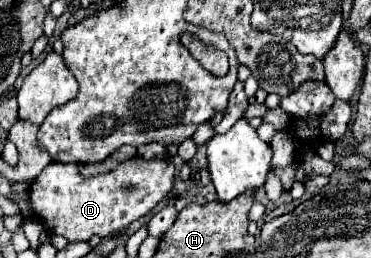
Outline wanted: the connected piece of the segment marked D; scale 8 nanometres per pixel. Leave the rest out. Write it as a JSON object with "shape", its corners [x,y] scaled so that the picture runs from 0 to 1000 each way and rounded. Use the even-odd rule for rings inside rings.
{"shape":[[[348,612],[332,620],[310,643],[310,659],[288,667],[288,674],[267,674],[251,690],[229,690],[213,667],[213,636],[159,636],[159,628],[137,628],[132,643],[116,651],[116,667],[84,705],[78,721],[78,775],[84,775],[84,806],[89,806],[89,837],[111,853],[121,891],[148,891],[148,915],[175,915],[186,938],[218,938],[218,930],[240,930],[245,915],[294,915],[310,891],[332,891],[337,876],[348,876],[358,853],[380,845],[385,829],[396,829],[412,798],[423,798],[423,783],[434,783],[466,729],[466,682],[472,682],[472,651],[461,620],[429,620],[429,628],[402,628],[391,612]]]}

